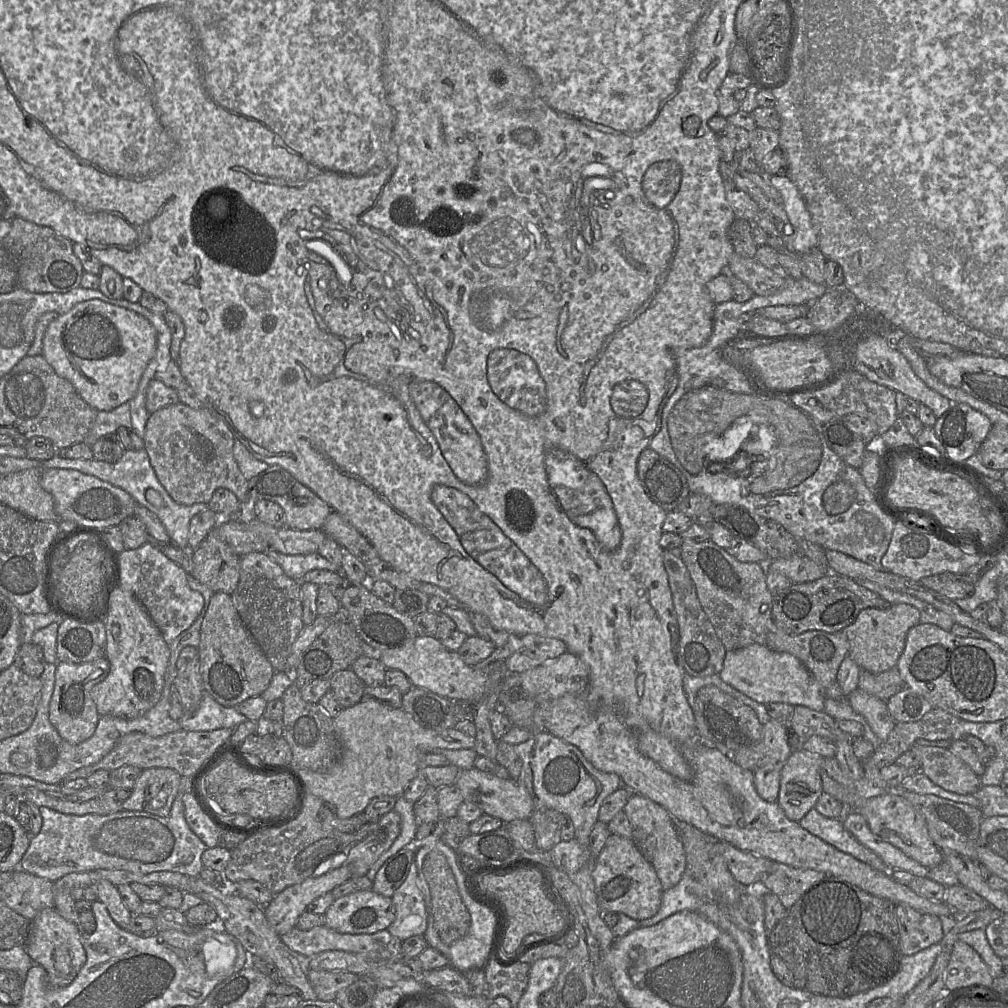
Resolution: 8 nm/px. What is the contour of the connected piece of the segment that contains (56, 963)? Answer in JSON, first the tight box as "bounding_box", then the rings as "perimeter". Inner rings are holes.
{"bounding_box":[25,908,86,989],"perimeter":[[[55,908],[41,910],[31,921],[25,949],[33,963],[46,970],[48,985],[56,989],[71,984],[86,962],[83,934],[78,925],[64,919]]]}

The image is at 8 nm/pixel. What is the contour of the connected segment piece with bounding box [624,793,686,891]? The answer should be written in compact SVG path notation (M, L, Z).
M637 793L630 794L624 812L632 828L632 840L653 866L663 890L677 885L686 869L686 853L674 817L658 803Z

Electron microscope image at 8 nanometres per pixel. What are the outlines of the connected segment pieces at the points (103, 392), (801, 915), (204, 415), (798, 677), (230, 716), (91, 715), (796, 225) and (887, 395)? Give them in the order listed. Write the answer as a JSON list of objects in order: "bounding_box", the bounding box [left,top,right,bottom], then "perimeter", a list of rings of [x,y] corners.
[{"bounding_box":[42,299,157,411],"perimeter":[[[98,299],[82,301],[74,305],[68,312],[58,315],[47,327],[43,336],[42,353],[46,361],[52,366],[55,372],[62,378],[68,380],[79,396],[92,408],[97,411],[111,411],[125,402],[129,402],[136,394],[142,374],[154,357],[156,351],[157,332],[156,329],[141,315],[123,307],[115,306]]]},{"bounding_box":[768,876,902,998],"perimeter":[[[827,876],[824,880],[812,885],[800,899],[788,910],[776,924],[772,931],[768,932],[768,945],[772,955],[779,956],[787,964],[794,978],[794,987],[807,992],[827,997],[847,998],[861,992],[865,992],[886,984],[900,969],[902,953],[899,946],[899,921],[896,915],[896,904],[873,896],[856,885],[840,879],[839,877]]]},{"bounding_box":[143,402,248,506],"perimeter":[[[181,402],[165,406],[150,414],[143,437],[151,466],[162,486],[178,504],[190,506],[197,503],[207,504],[218,488],[230,490],[243,506],[248,505],[248,480],[240,471],[233,455],[235,437],[227,423],[210,409],[194,409]]]},{"bounding_box":[719,644,826,711],"perimeter":[[[760,644],[726,651],[719,676],[723,682],[758,703],[786,703],[824,711],[826,696],[822,687],[802,662],[790,653],[772,651]]]},{"bounding_box":[178,691,247,731],"perimeter":[[[206,691],[198,709],[193,714],[185,714],[178,720],[186,731],[211,731],[220,728],[234,729],[247,718],[234,707],[225,707],[215,701]]]},{"bounding_box":[49,657,109,744],"perimeter":[[[106,657],[90,662],[57,662],[54,690],[49,705],[49,720],[61,738],[70,744],[79,744],[95,732],[99,714],[90,696],[91,688],[101,682],[109,672]]]},{"bounding_box":[767,176,818,255],"perimeter":[[[767,176],[769,183],[779,191],[783,198],[784,207],[792,225],[792,231],[784,234],[785,247],[798,255],[805,254],[818,248],[818,237],[813,227],[811,215],[793,181],[788,176]]]},{"bounding_box":[808,366,899,436],"perimeter":[[[843,366],[835,371],[829,384],[808,393],[813,393],[817,401],[823,407],[834,412],[836,416],[846,416],[856,413],[874,421],[878,426],[879,436],[884,434],[899,417],[896,410],[896,391],[870,381],[857,371],[849,371]]]}]

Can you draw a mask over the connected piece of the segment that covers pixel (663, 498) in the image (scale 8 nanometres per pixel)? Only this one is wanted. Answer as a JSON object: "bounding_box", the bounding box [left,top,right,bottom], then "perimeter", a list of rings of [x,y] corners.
{"bounding_box":[637,447,690,513],"perimeter":[[[650,447],[638,457],[637,474],[645,493],[667,513],[677,510],[690,493],[683,473]]]}

